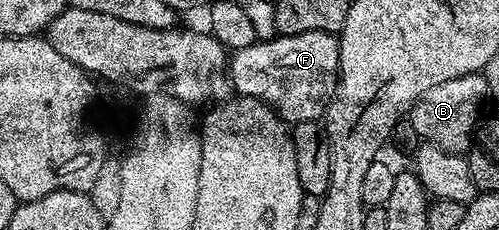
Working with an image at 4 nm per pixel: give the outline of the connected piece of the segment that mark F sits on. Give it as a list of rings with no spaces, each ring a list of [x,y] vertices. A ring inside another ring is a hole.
[[[313,31],[299,35],[278,35],[275,38],[248,45],[248,49],[233,52],[228,59],[228,83],[234,86],[239,96],[258,99],[265,103],[283,123],[297,125],[312,123],[325,116],[334,89],[338,85],[338,35],[329,31]]]

